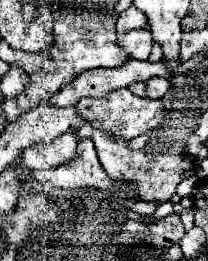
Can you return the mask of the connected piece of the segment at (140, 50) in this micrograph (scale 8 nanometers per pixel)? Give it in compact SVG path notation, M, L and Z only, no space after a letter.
M148 30L118 34L118 40L120 40L120 48L124 48L130 60L148 60L152 48L152 36Z

